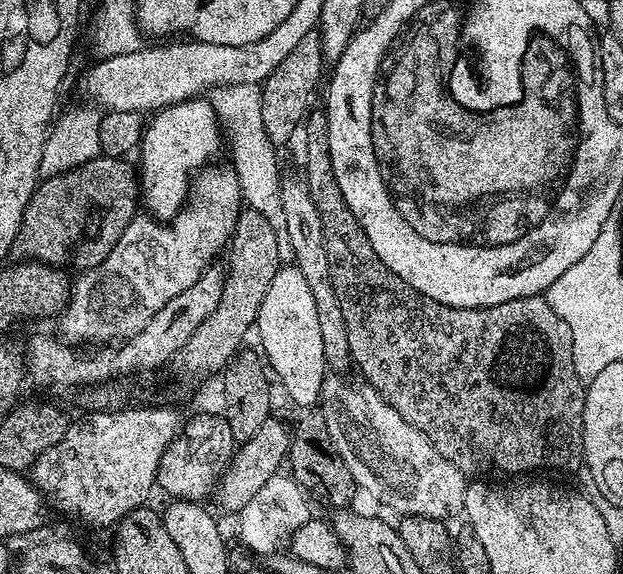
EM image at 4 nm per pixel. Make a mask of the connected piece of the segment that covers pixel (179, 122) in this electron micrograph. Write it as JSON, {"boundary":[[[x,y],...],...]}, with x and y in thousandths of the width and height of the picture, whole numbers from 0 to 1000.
{"boundary":[[[303,172],[242,199],[244,213],[233,216],[222,251],[225,287],[222,286],[222,322],[228,331],[228,350],[238,355],[236,369],[250,382],[274,382],[289,369],[305,336],[305,305],[329,293],[356,253],[356,220],[347,209],[347,192],[327,172]]]}

